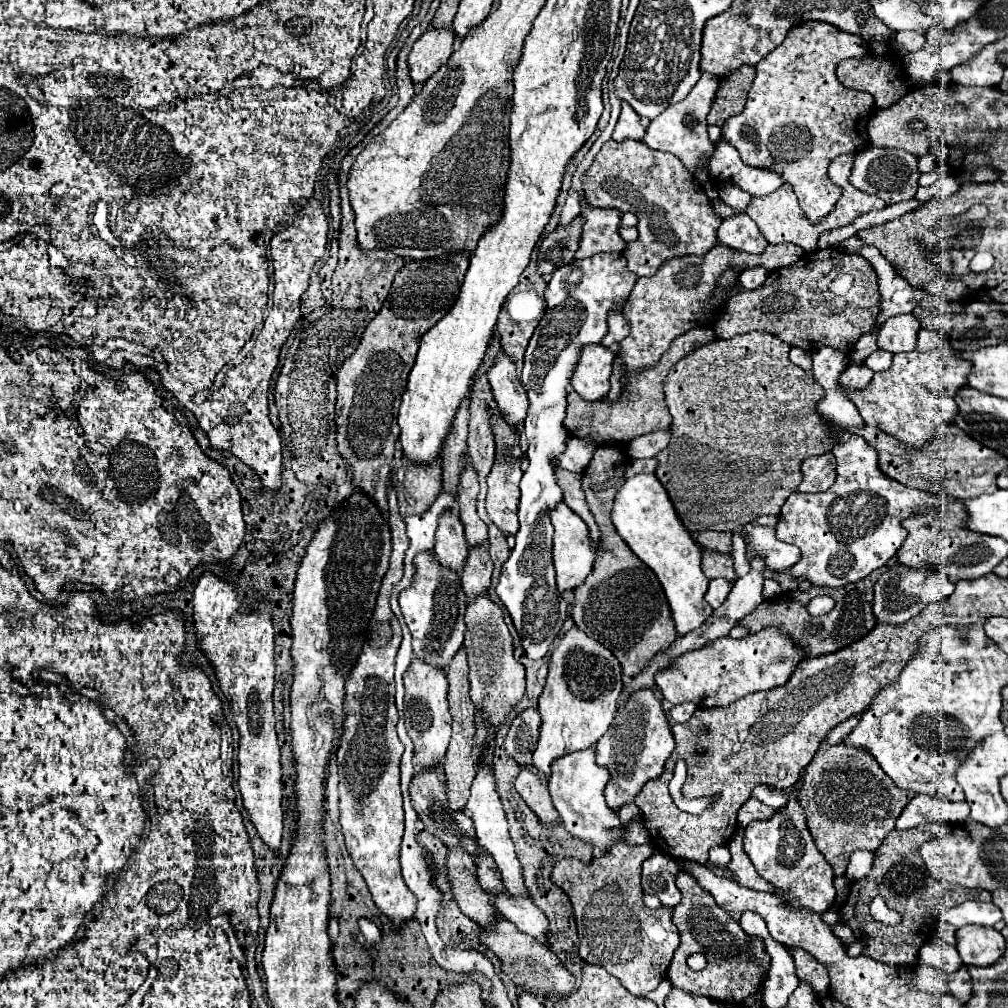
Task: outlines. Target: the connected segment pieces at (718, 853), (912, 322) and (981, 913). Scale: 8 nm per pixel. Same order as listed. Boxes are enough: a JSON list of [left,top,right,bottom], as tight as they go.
[[708,845,734,879],[878,313,920,353],[944,901,1002,927]]

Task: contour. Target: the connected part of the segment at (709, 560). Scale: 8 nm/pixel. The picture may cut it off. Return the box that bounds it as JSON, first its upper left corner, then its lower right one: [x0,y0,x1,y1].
[702,551,738,583]

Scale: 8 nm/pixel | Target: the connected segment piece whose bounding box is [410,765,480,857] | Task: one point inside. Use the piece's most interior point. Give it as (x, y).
(454, 828)

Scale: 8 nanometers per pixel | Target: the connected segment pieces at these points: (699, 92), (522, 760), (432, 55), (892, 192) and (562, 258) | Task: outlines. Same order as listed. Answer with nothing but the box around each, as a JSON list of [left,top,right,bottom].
[[644,73,718,171],[504,709,540,767],[408,27,456,85],[850,147,918,205],[536,217,584,275]]

